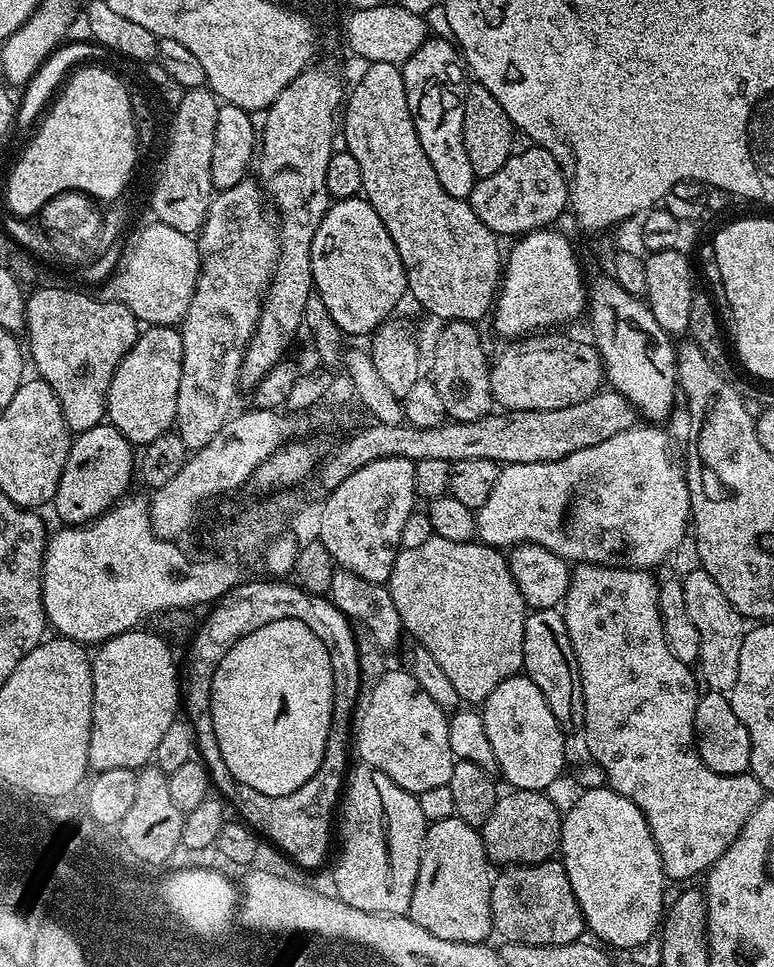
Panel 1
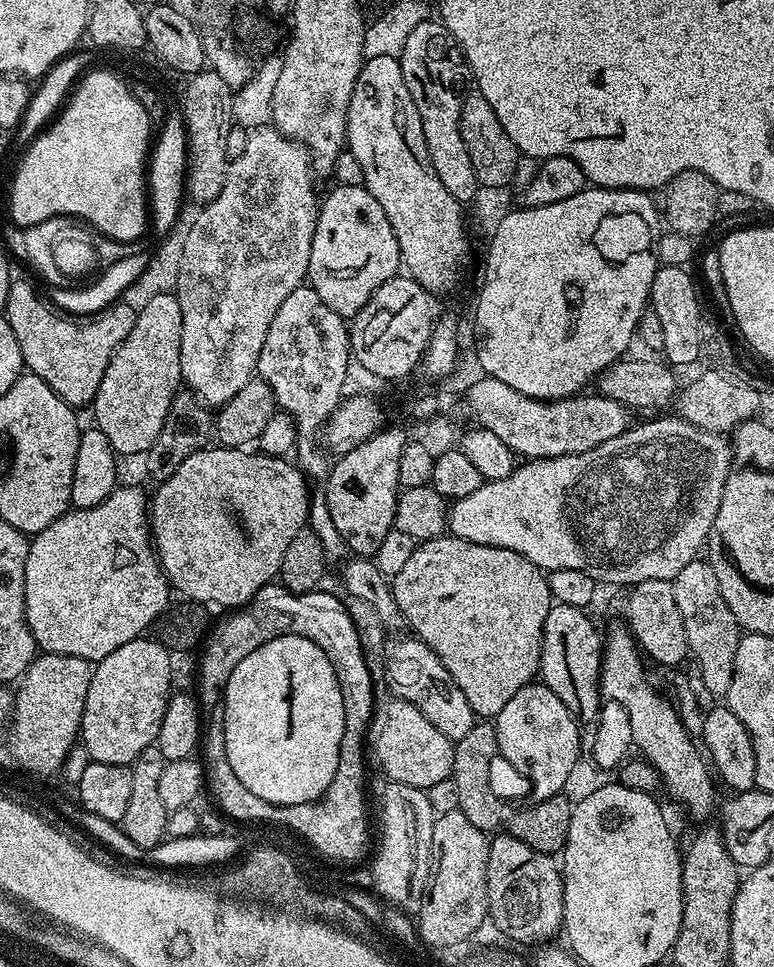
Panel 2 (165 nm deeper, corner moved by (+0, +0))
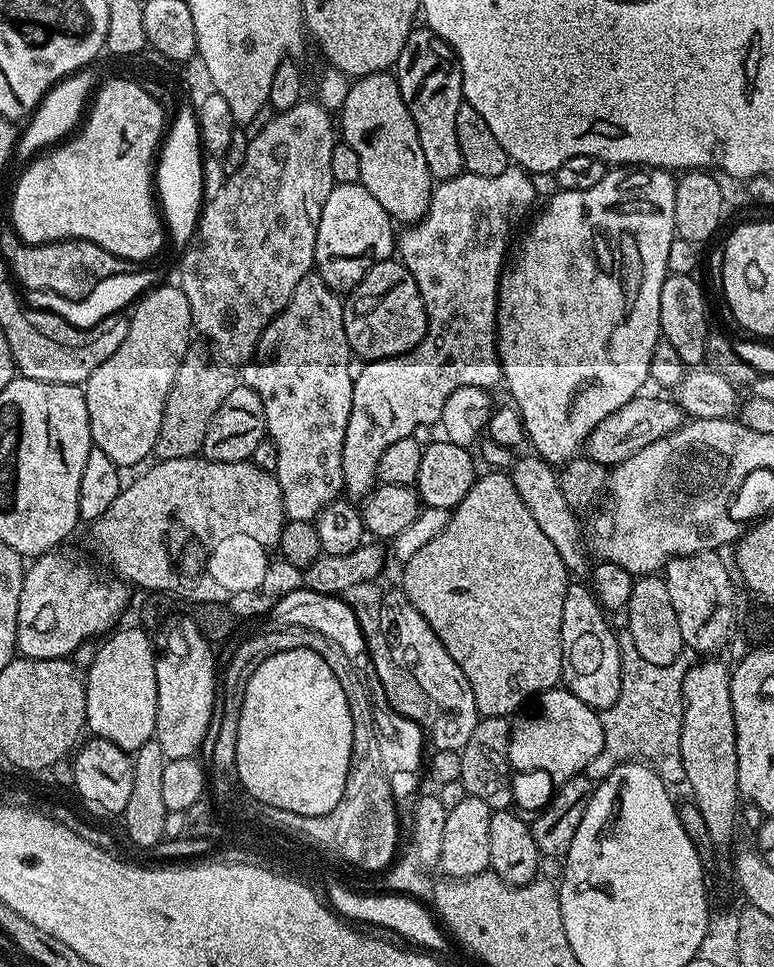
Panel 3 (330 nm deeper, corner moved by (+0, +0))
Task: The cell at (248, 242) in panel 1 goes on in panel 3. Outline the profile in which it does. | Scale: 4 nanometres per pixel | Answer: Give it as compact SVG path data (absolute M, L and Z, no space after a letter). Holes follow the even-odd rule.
M301 99L300 103L295 104L290 110L275 113L271 118L272 121L261 130L257 136L253 135L248 142L246 158L238 170L227 177L228 181L217 190L216 193L207 197L206 203L200 210L200 222L196 226L196 235L194 243L187 249L188 252L180 260L180 280L178 286L186 294L186 302L190 302L192 311L192 327L197 333L200 332L209 340L211 351L225 365L243 366L251 360L252 355L256 353L256 344L260 341L260 336L266 330L268 323L280 313L290 302L294 294L294 286L302 282L304 276L313 271L316 262L316 235L318 234L318 222L322 214L322 206L326 198L330 198L330 190L334 187L334 181L330 174L330 154L334 154L334 146L338 143L338 132L334 127L334 120L330 117L329 109L315 99Z

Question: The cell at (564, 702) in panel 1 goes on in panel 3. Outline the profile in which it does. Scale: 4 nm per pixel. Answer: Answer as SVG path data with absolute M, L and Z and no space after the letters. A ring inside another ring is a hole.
M584 582L568 585L566 606L562 606L562 677L563 687L582 698L586 706L603 710L618 702L620 693L620 647L614 628L608 625L605 609Z

